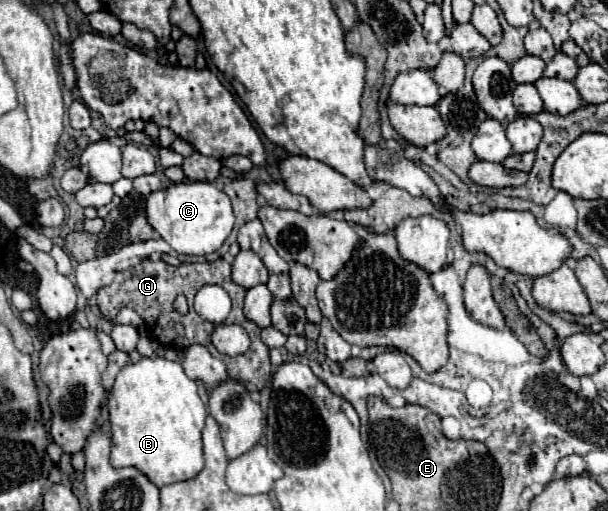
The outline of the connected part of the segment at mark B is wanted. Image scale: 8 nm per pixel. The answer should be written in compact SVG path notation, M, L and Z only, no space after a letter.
M144 357L116 375L108 397L112 467L136 467L156 487L186 481L204 467L202 429L206 407L198 395L196 381L188 379L182 365L164 357Z

